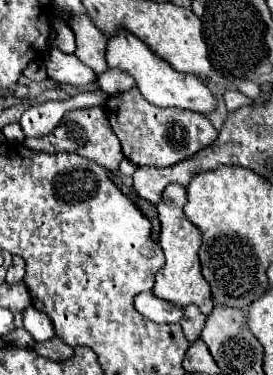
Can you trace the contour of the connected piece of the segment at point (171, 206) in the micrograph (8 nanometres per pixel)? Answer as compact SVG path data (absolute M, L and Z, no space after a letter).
M168 184L166 190L162 192L162 200L158 202L158 218L162 224L160 230L160 246L164 250L164 266L156 272L156 284L152 288L152 294L158 296L160 300L166 300L178 308L186 308L190 304L198 306L204 316L210 316L212 312L212 294L210 286L204 280L200 272L200 260L198 260L198 248L200 248L200 232L186 220L182 208L186 204L186 188L178 184Z

